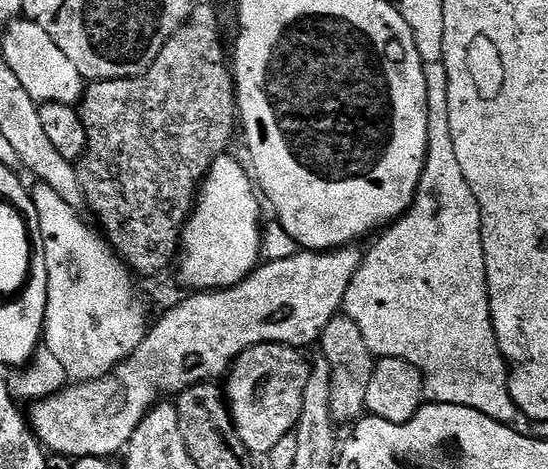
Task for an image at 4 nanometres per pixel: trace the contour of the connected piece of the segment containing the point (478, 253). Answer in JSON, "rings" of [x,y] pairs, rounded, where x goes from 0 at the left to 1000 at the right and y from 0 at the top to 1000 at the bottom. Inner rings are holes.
{"rings":[[[807,130],[772,136],[774,177],[781,194],[781,322],[770,380],[763,392],[763,412],[755,418],[755,435],[748,448],[726,465],[688,507],[690,516],[673,533],[666,533],[653,576],[646,580],[642,603],[628,629],[624,659],[630,674],[657,697],[664,712],[664,731],[681,748],[684,763],[721,761],[752,774],[770,795],[770,810],[777,817],[777,844],[796,864],[830,864],[832,868],[861,868],[861,876],[876,876],[891,885],[891,893],[911,898],[922,906],[938,906],[949,883],[942,859],[931,840],[931,791],[923,776],[923,761],[912,748],[912,731],[905,723],[905,706],[894,670],[894,631],[887,610],[887,571],[883,569],[883,518],[880,516],[880,461],[876,441],[869,433],[869,416],[861,416],[861,399],[854,399],[854,382],[847,382],[847,365],[839,365],[839,348],[832,341],[832,313],[825,313],[825,269],[818,264],[818,151]]]}

